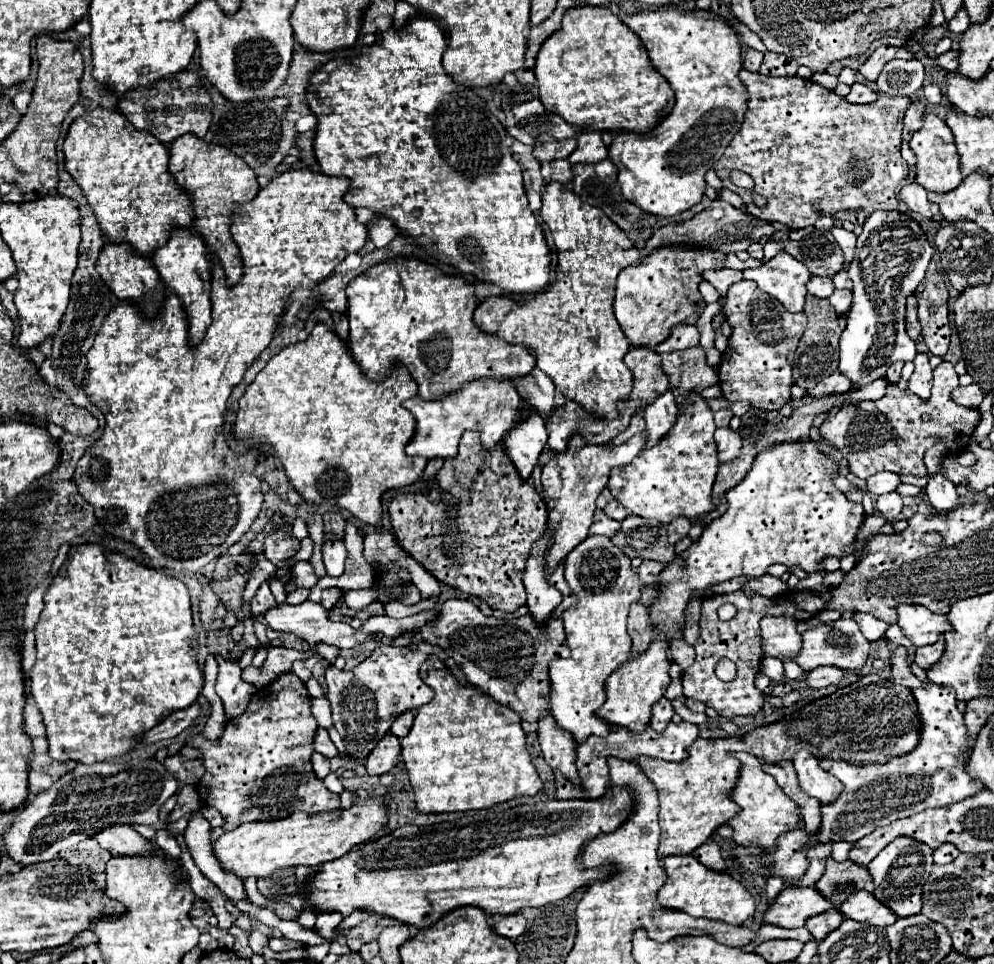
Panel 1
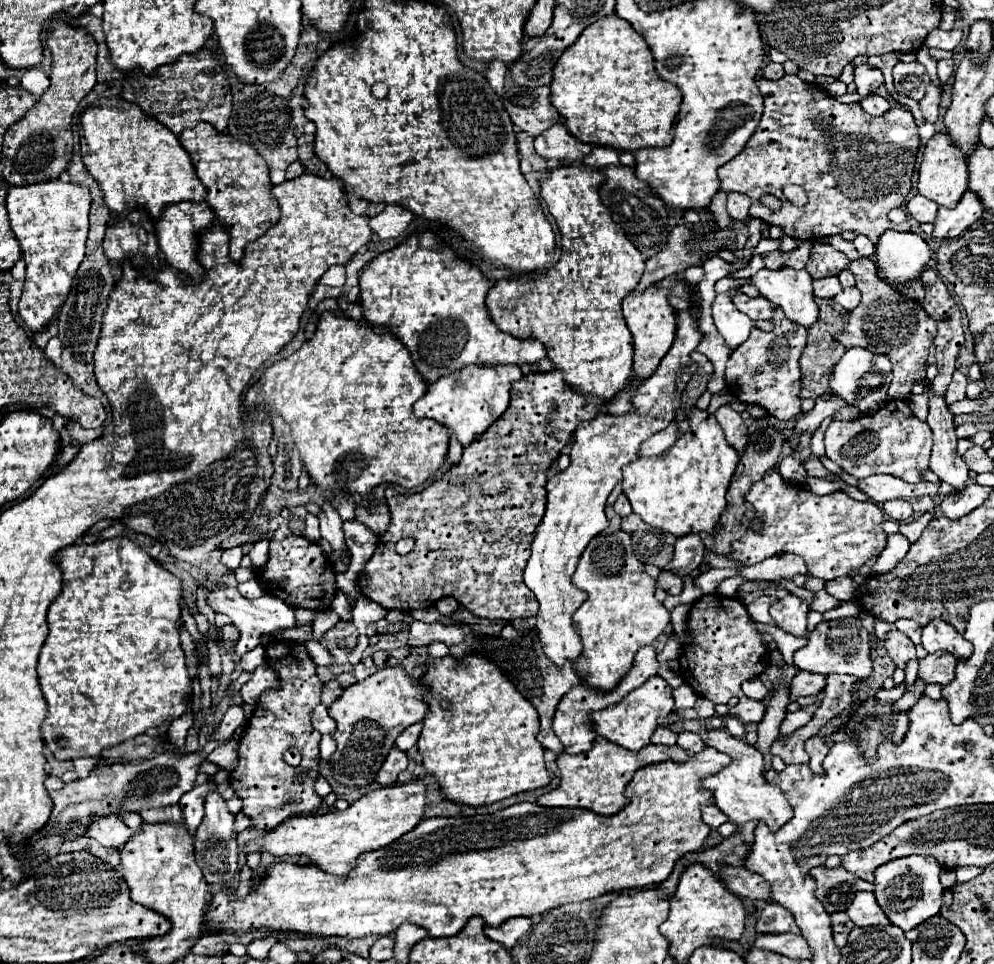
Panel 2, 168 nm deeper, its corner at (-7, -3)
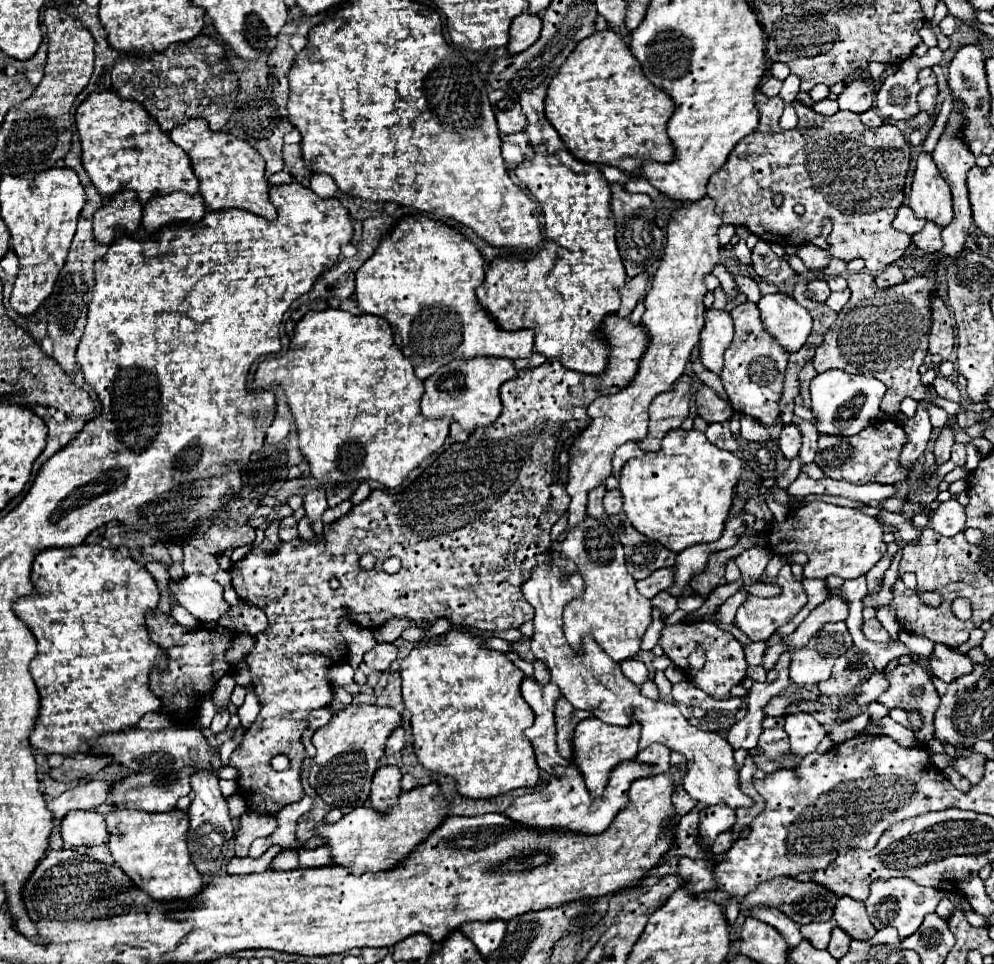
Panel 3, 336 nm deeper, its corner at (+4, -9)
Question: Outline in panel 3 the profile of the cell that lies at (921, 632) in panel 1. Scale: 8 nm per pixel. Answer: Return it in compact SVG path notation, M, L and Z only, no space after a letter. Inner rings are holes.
M934 644L934 652L928 656L928 660L934 676L944 682L952 682L958 676L972 672L970 658L944 644Z

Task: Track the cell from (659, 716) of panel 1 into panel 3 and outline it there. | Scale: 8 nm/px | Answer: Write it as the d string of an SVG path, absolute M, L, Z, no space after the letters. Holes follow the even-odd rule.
M654 744L654 746L648 746L646 750L640 750L636 760L646 762L646 764L654 764L656 766L654 774L660 774L670 768L670 750L666 750L666 746Z

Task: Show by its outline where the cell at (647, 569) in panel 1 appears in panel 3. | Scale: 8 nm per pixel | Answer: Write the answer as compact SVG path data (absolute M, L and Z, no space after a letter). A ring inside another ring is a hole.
M660 592L660 594L656 594L654 598L652 598L652 606L656 606L656 608L660 608L662 610L662 618L664 616L668 616L668 614L672 614L676 608L678 608L678 598L674 598L670 592Z

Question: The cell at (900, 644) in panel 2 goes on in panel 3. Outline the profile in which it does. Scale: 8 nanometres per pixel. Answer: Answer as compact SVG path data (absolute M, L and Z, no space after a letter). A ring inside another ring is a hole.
M876 618L864 622L864 624L862 624L862 632L864 632L864 636L866 636L868 640L878 642L878 644L886 644L886 642L890 640L890 634L886 632L886 628L884 628Z

